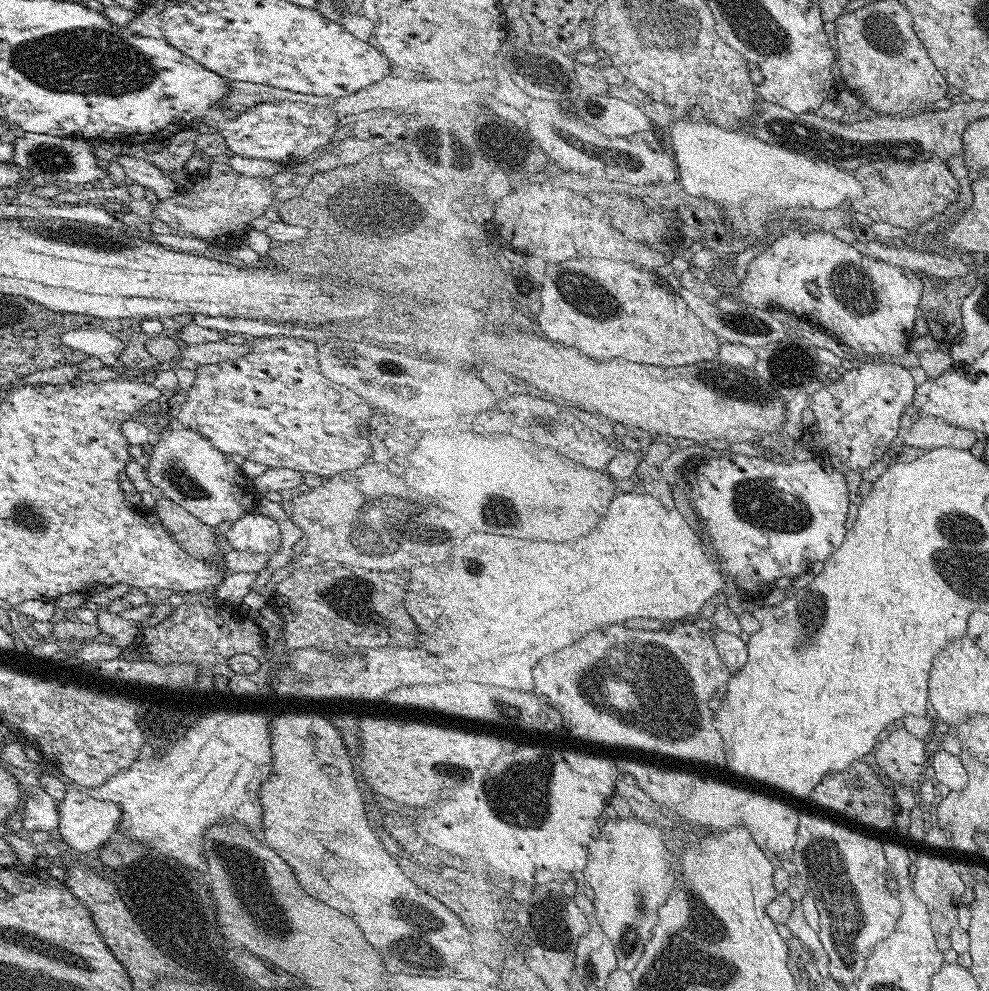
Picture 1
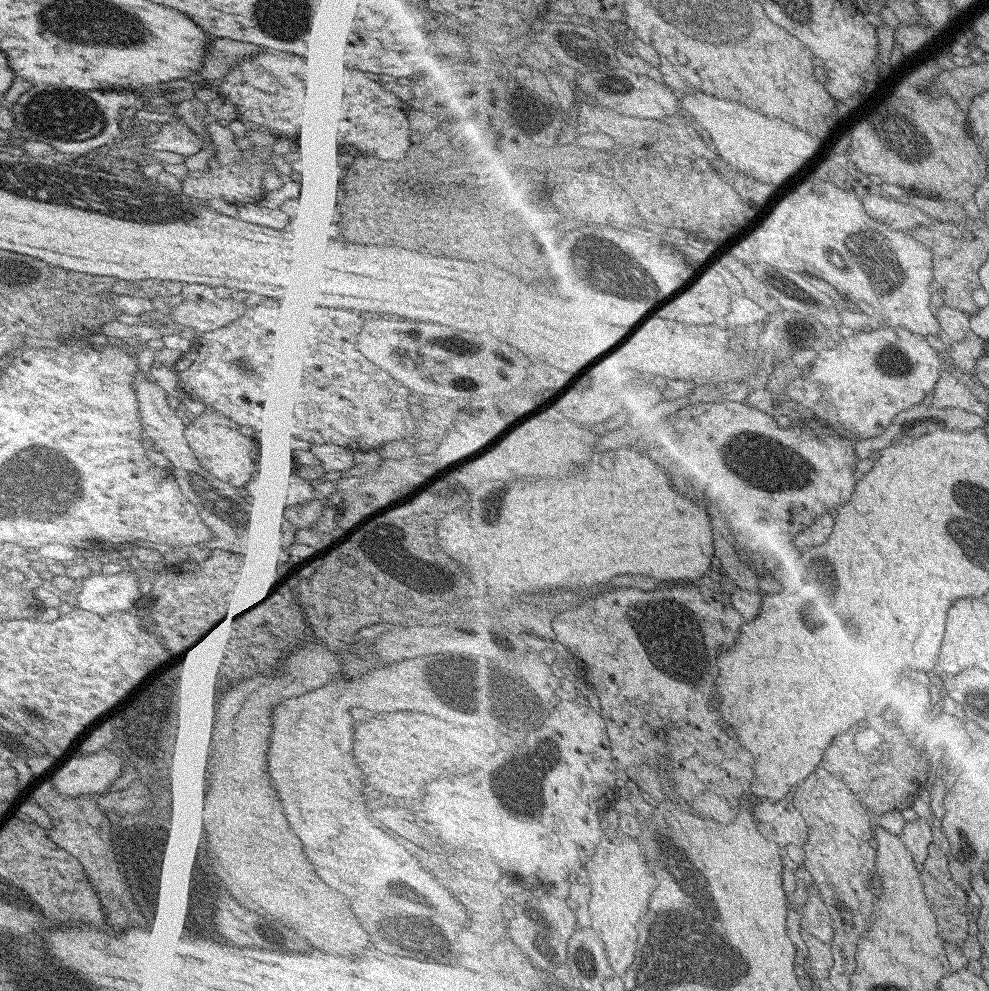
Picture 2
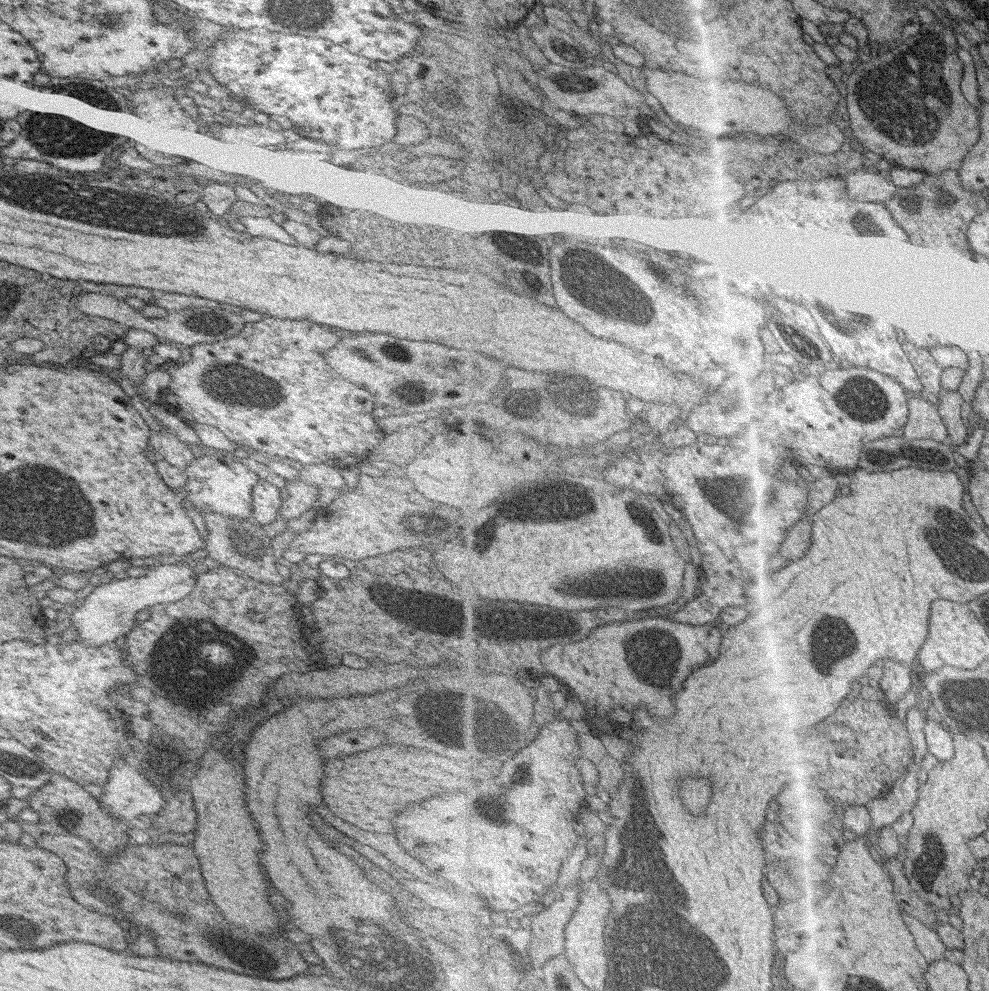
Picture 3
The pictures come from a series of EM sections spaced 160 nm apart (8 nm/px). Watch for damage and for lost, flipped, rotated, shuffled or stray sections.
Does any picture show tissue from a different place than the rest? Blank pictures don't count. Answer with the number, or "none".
none

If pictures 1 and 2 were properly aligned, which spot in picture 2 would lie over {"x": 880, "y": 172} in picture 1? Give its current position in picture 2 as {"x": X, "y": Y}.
{"x": 902, "y": 133}

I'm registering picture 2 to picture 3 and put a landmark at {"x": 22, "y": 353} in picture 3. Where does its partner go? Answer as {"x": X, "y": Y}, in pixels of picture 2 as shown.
{"x": 22, "y": 340}

